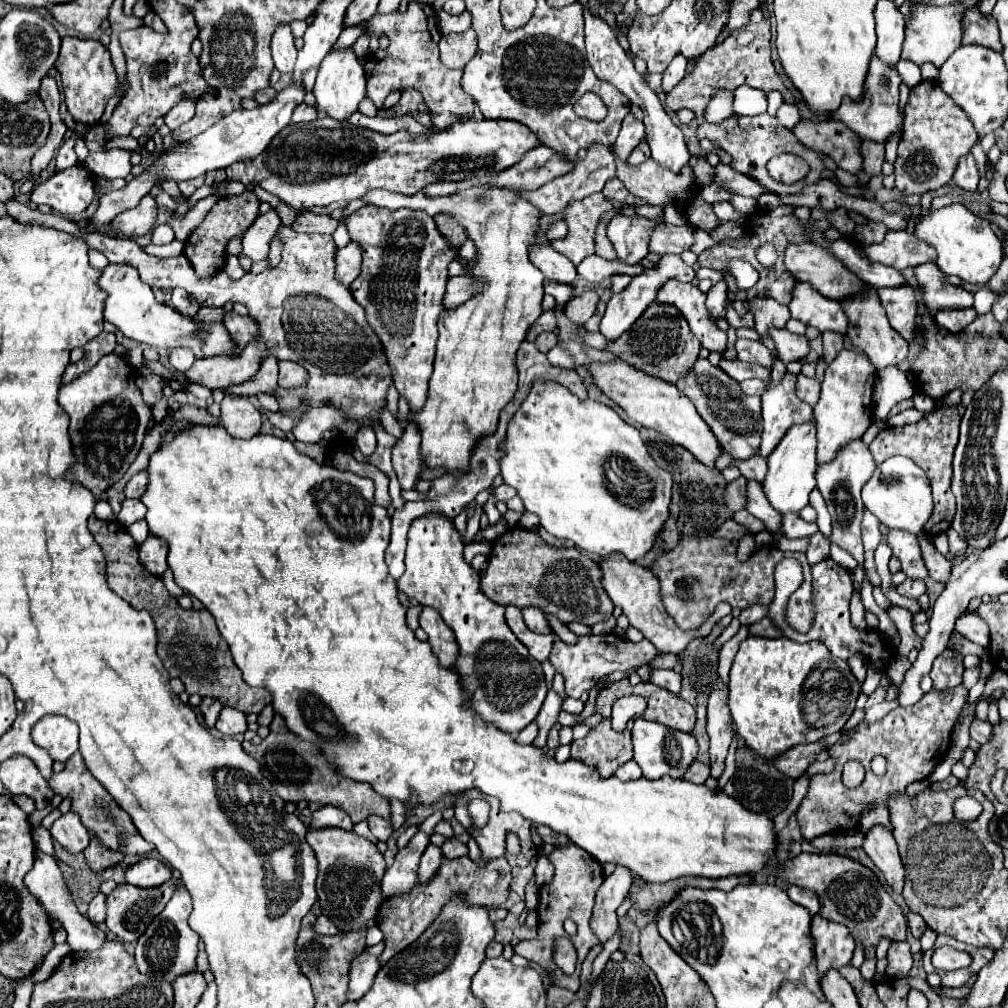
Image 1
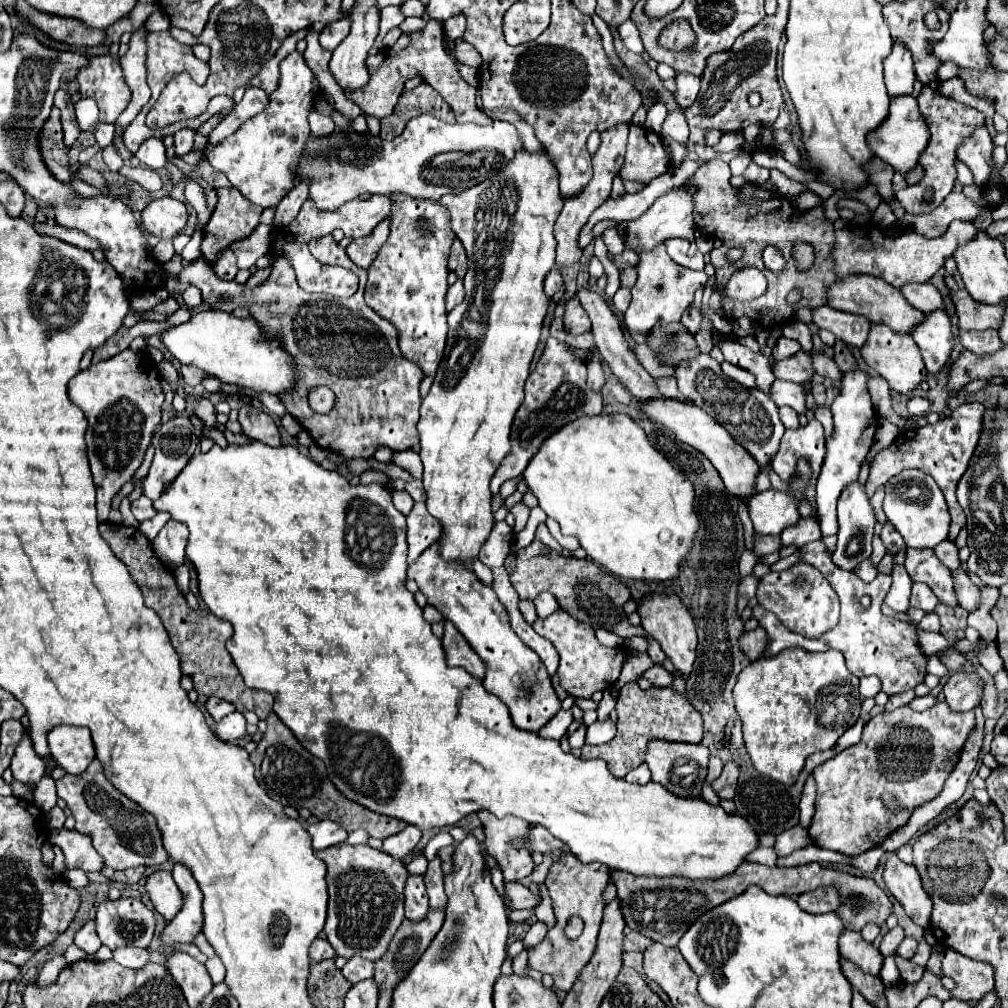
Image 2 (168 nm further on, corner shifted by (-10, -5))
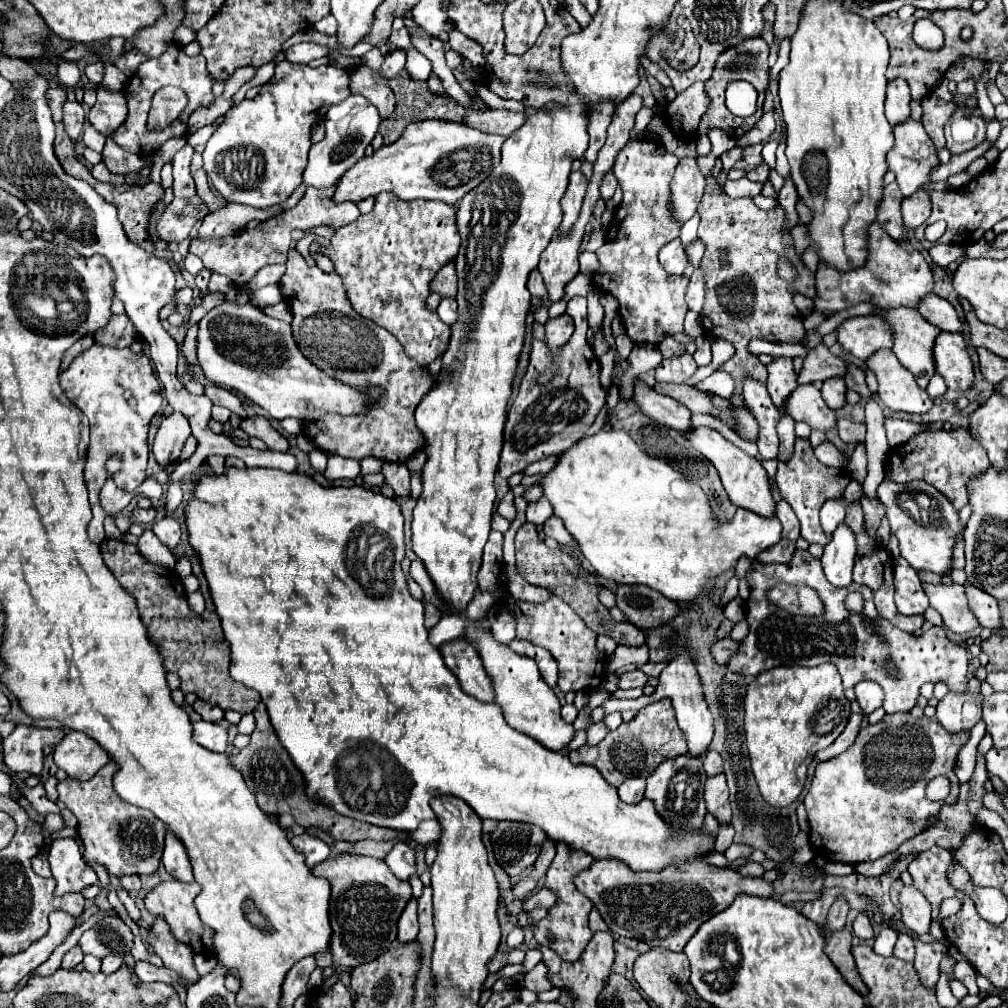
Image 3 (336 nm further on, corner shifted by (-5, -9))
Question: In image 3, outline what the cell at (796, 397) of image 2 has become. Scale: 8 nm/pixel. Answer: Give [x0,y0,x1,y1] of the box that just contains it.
[785,385,837,431]

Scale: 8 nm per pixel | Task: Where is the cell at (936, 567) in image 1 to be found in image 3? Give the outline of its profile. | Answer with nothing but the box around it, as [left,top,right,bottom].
[967,585,1003,629]

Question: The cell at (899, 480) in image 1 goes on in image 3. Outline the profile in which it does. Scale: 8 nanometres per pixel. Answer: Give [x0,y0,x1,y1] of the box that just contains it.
[877,477,963,575]

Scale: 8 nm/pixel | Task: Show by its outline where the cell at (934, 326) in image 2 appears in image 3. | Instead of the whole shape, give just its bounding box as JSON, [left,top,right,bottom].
[933,331,973,391]

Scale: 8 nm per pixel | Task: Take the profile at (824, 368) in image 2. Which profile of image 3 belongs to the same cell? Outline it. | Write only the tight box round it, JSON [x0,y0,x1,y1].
[821,377,847,411]

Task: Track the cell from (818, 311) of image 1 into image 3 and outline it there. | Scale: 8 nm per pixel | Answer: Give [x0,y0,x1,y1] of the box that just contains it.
[837,315,893,361]

